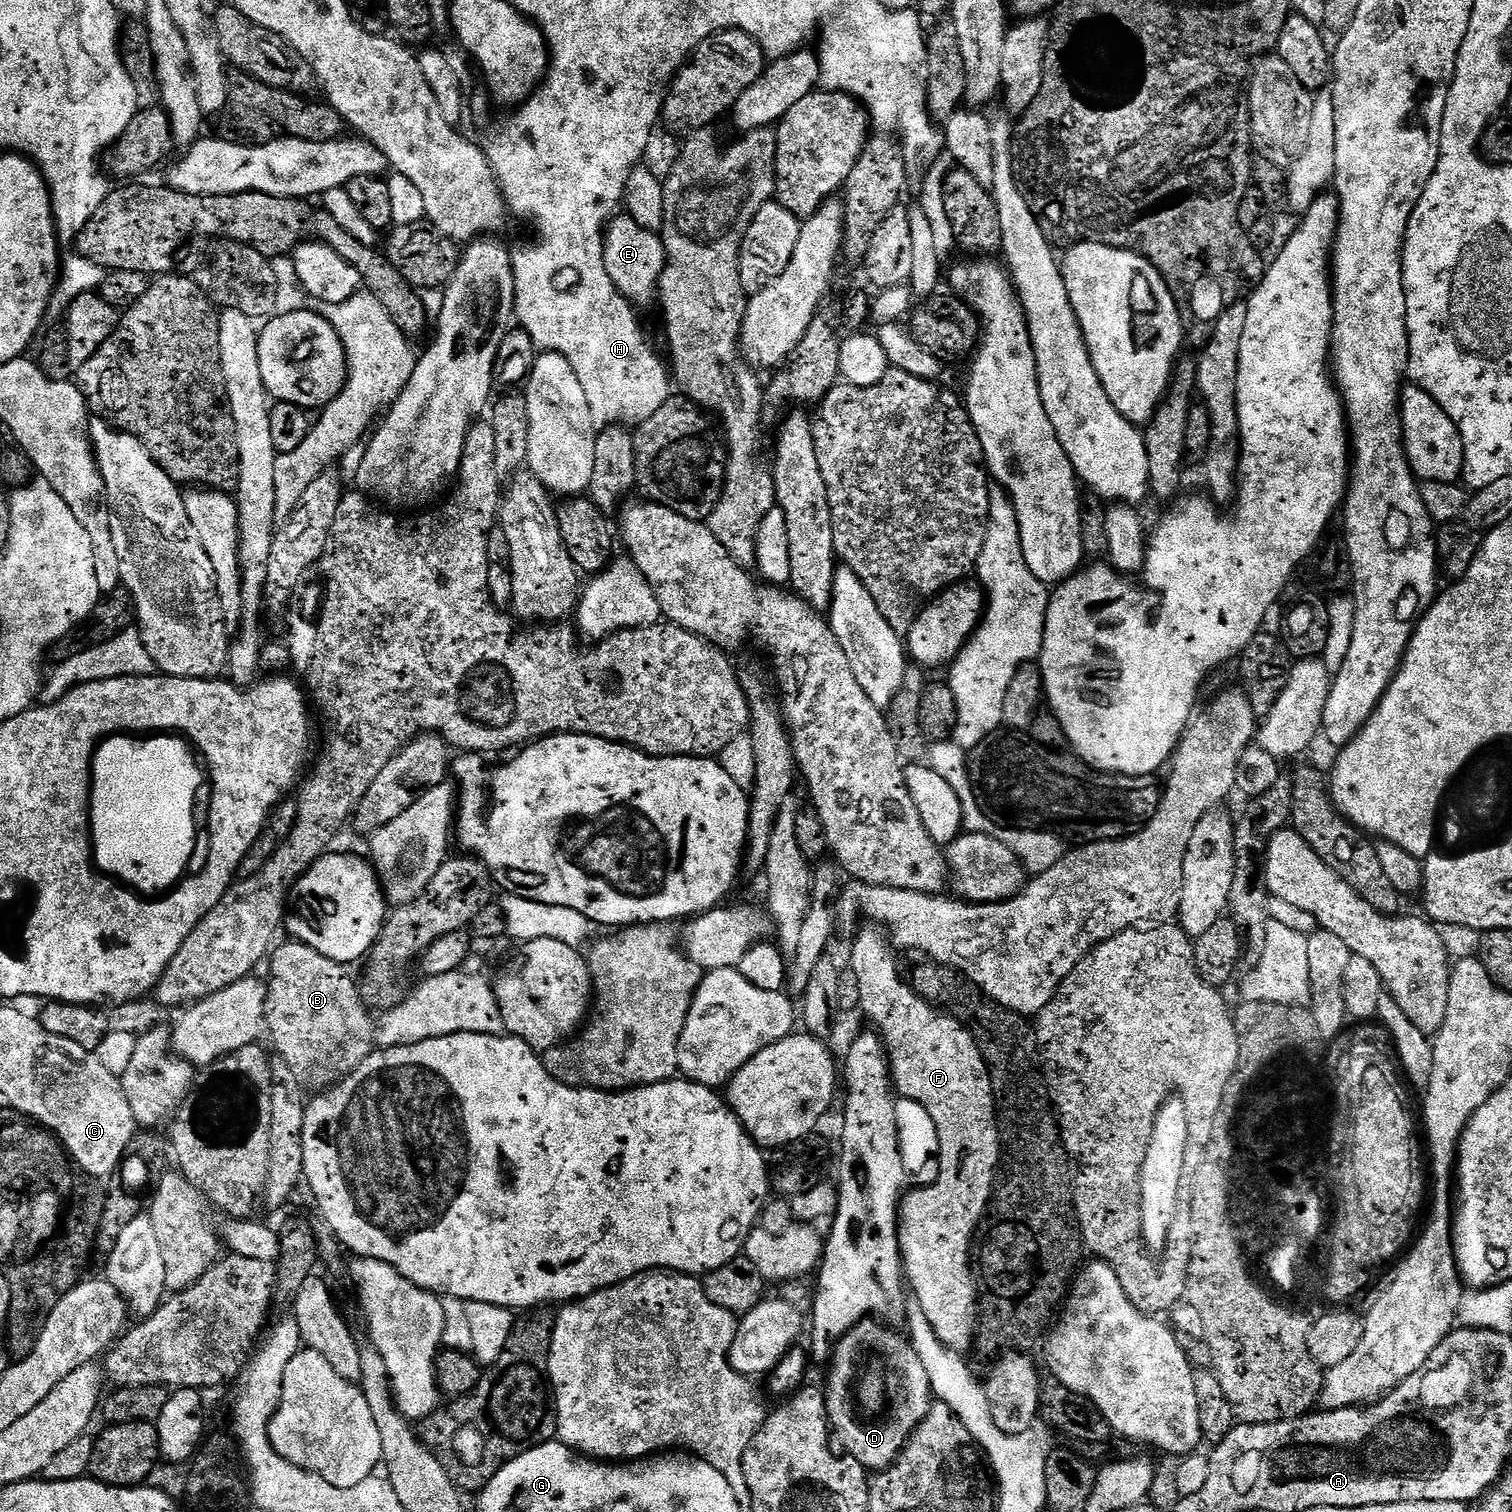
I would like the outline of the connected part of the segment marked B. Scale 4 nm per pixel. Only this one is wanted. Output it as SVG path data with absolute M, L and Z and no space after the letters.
M287 942L275 949L271 953L270 961L272 960L272 980L270 979L270 987L268 989L268 1011L266 1013L266 1032L267 1035L272 1035L272 1044L276 1047L278 1055L284 1059L283 1064L287 1071L294 1074L294 1078L298 1078L298 1082L302 1082L305 1088L309 1090L327 1090L334 1087L335 1084L345 1080L354 1070L358 1070L358 1066L362 1066L362 1062L366 1062L366 1058L370 1058L372 1052L377 1051L376 1046L376 1020L373 1013L370 1011L369 1005L366 1003L361 985L351 976L349 969L343 964L334 962L330 958L326 958L326 954L318 954L318 950L314 950L308 944L299 942Z

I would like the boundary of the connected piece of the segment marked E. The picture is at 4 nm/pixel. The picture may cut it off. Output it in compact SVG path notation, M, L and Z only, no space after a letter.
M620 214L609 223L604 237L604 265L610 282L633 306L648 304L657 299L660 276L669 263L664 251L663 239L657 233L646 230L627 214Z

